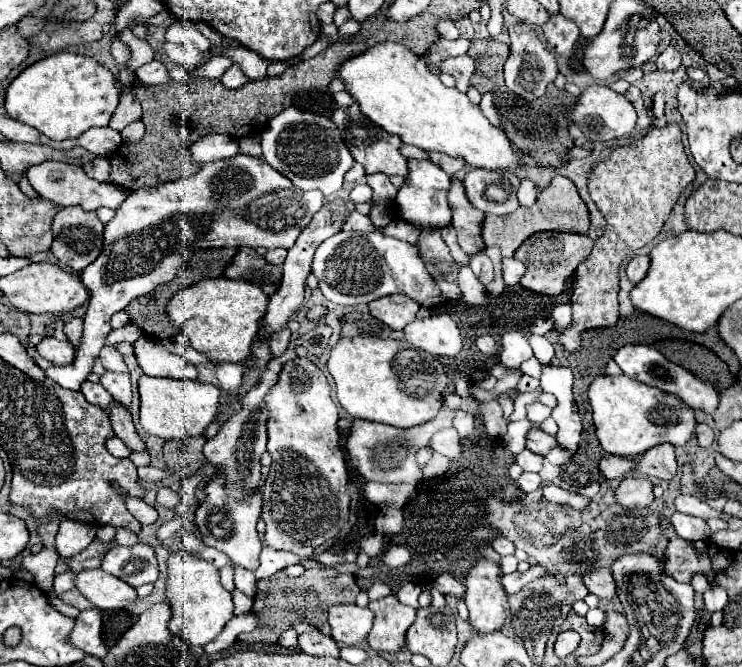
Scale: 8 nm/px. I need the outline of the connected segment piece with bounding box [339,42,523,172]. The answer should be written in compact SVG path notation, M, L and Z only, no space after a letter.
M385 42L369 48L365 54L355 56L347 60L343 66L339 66L339 78L347 84L349 94L359 102L361 112L381 128L385 128L389 134L397 134L405 144L413 144L421 150L437 150L453 158L463 158L465 164L473 168L485 168L485 170L501 170L501 172L513 172L521 168L523 152L517 150L507 134L489 124L489 120L483 116L481 108L477 104L471 104L465 92L459 92L457 88L447 88L441 84L441 80L427 70L427 64L421 56L415 56L411 50L397 42Z

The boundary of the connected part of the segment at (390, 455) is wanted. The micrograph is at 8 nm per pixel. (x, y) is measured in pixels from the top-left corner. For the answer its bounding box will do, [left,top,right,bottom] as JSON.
[347,408,455,484]

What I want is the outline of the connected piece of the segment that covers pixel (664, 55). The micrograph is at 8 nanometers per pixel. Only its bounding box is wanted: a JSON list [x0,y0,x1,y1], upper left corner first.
[655,46,681,70]

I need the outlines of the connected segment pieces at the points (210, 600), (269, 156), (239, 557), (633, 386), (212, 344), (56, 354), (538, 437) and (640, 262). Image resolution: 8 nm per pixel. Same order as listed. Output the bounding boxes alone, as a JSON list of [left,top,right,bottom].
[[165,550,235,646],[261,108,353,196],[195,472,263,570],[589,376,695,456],[167,278,267,362],[37,338,75,366],[527,430,557,456],[627,256,649,284]]

